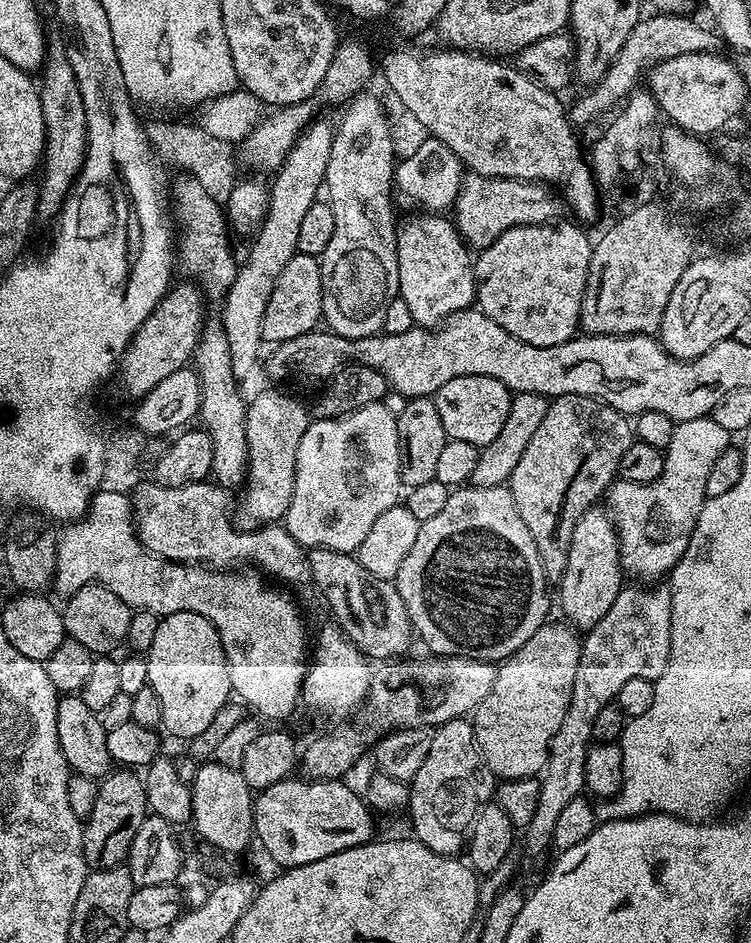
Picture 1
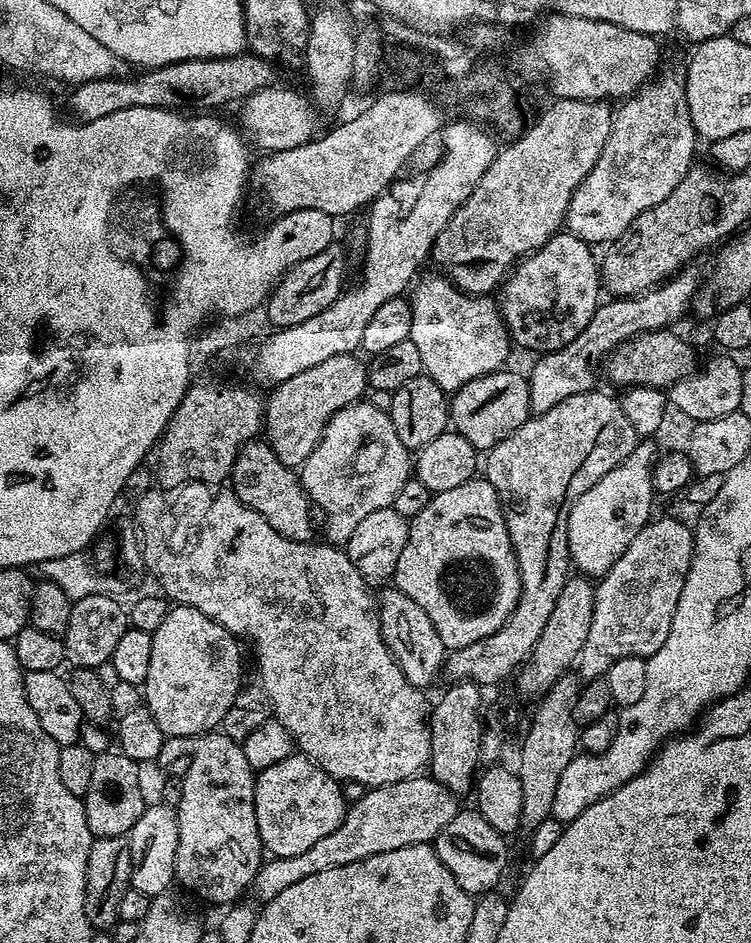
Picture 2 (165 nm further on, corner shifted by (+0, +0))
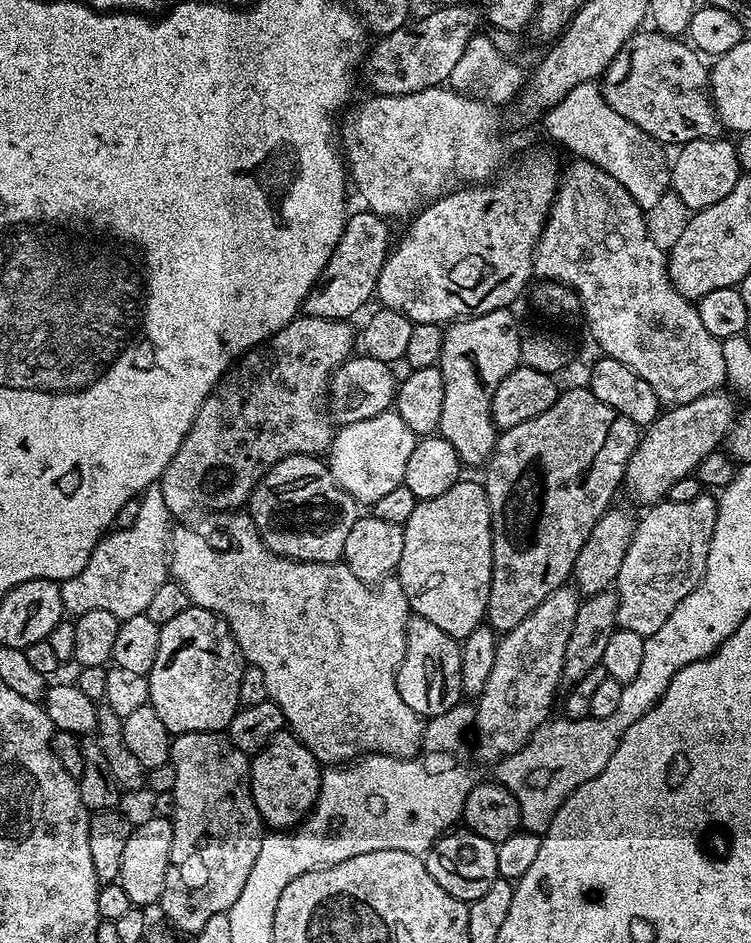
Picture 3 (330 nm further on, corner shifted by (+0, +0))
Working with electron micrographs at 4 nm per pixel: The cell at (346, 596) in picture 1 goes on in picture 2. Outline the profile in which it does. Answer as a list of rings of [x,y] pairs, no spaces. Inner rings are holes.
[[[395,586],[379,593],[378,607],[380,609],[380,633],[384,644],[392,652],[392,656],[400,663],[400,668],[406,674],[406,682],[416,688],[425,690],[441,675],[446,659],[446,649],[442,638],[438,638],[438,630],[434,630],[434,622],[426,618],[426,610],[414,602],[414,598],[406,598]]]

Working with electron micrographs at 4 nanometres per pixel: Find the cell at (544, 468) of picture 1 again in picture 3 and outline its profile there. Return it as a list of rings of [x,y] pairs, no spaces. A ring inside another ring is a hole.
[[[586,386],[572,388],[569,392],[561,391],[556,397],[554,406],[550,406],[550,410],[538,414],[538,418],[530,418],[530,422],[522,422],[513,428],[503,429],[497,435],[496,451],[492,453],[486,464],[488,477],[483,477],[482,480],[488,495],[488,505],[492,511],[492,581],[490,582],[486,620],[497,633],[503,634],[514,630],[514,626],[518,626],[518,622],[525,620],[554,590],[565,587],[569,583],[572,567],[578,558],[578,550],[582,550],[586,538],[590,538],[590,530],[594,530],[602,513],[613,507],[615,500],[612,499],[616,496],[616,488],[618,492],[623,485],[628,459],[632,457],[632,451],[636,449],[636,443],[640,438],[641,433],[638,431],[638,426],[634,422],[630,422],[630,418],[626,418],[626,414],[618,414],[618,410],[606,406],[606,402],[598,402],[598,398],[594,398],[594,394]]]

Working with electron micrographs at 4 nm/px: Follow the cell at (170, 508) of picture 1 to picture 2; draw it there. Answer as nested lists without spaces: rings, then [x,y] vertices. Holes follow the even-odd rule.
[[[153,486],[146,494],[142,494],[140,498],[134,502],[134,524],[138,529],[139,537],[139,546],[140,546],[140,558],[143,564],[143,567],[148,567],[148,572],[153,576],[154,579],[160,583],[159,591],[163,593],[169,601],[175,602],[180,606],[187,606],[193,608],[194,610],[202,610],[202,614],[206,614],[214,622],[218,622],[226,631],[232,633],[233,636],[237,638],[245,638],[244,636],[249,636],[252,639],[252,644],[256,647],[256,668],[260,671],[260,677],[258,677],[258,683],[264,692],[270,698],[272,703],[271,715],[278,722],[282,722],[282,726],[286,726],[286,730],[290,730],[292,735],[293,745],[303,755],[309,756],[313,762],[316,763],[322,770],[326,770],[326,774],[330,774],[334,779],[347,782],[349,780],[352,784],[364,784],[368,788],[377,788],[383,784],[389,784],[390,782],[402,782],[406,778],[411,776],[419,776],[425,771],[426,765],[429,763],[430,757],[432,755],[432,739],[430,738],[430,726],[428,725],[428,718],[430,715],[430,700],[426,697],[425,689],[416,688],[410,682],[406,682],[406,674],[400,668],[400,663],[394,659],[392,652],[384,644],[384,639],[380,633],[380,609],[378,607],[378,596],[374,591],[372,593],[373,585],[369,581],[364,579],[364,575],[358,570],[358,566],[354,566],[354,562],[350,562],[347,551],[343,547],[333,546],[327,542],[321,542],[321,544],[316,544],[317,542],[309,542],[307,540],[291,540],[286,538],[282,534],[278,534],[278,530],[274,530],[274,526],[270,526],[270,522],[266,522],[266,518],[262,518],[262,514],[258,514],[254,510],[250,510],[250,506],[246,506],[236,497],[235,492],[231,490],[225,490],[225,492],[220,492],[208,505],[204,508],[204,513],[200,516],[200,525],[197,526],[196,532],[192,532],[192,500],[188,496],[184,496],[180,500],[180,505],[177,508],[172,508],[172,496],[168,490],[161,490],[159,487]]]

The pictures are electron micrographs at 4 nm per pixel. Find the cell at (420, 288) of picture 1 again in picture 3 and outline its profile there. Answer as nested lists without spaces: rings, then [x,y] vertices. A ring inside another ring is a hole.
[[[512,308],[490,310],[481,316],[451,321],[444,328],[439,369],[444,383],[444,401],[439,435],[454,446],[461,465],[483,465],[496,451],[498,429],[492,422],[492,395],[498,382],[521,367],[521,325],[516,325]]]

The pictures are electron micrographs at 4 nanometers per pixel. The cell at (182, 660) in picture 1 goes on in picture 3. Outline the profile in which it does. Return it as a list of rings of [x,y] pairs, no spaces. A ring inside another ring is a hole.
[[[189,606],[178,618],[160,625],[158,654],[148,672],[152,709],[173,734],[223,733],[241,707],[238,682],[246,667],[228,623],[205,608]]]

